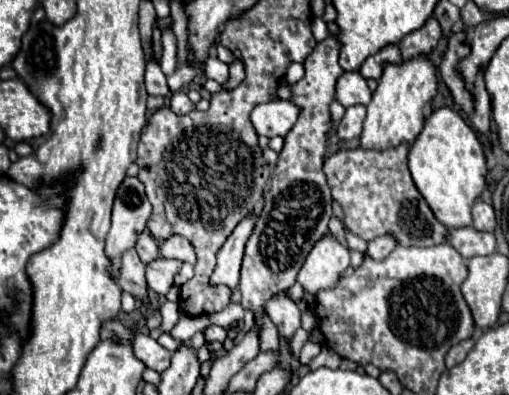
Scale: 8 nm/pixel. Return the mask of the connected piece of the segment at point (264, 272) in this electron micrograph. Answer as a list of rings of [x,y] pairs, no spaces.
[[[334,36],[322,40],[304,60],[304,78],[290,84],[290,102],[300,108],[300,114],[294,128],[284,136],[284,148],[278,154],[270,188],[264,192],[264,208],[246,242],[242,262],[242,306],[244,310],[254,312],[254,316],[264,314],[266,302],[284,294],[296,282],[308,250],[312,250],[324,234],[330,234],[328,222],[334,216],[332,194],[322,164],[330,128],[330,102],[334,100],[336,82],[344,72],[338,64],[338,50],[340,44]]]

